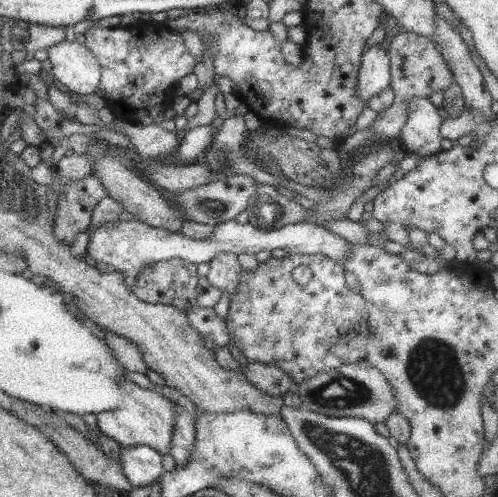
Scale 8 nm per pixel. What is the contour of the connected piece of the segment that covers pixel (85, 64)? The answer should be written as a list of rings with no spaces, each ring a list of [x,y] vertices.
[[[79,38],[73,42],[55,43],[46,51],[53,78],[71,93],[94,93],[100,78],[99,65]]]

